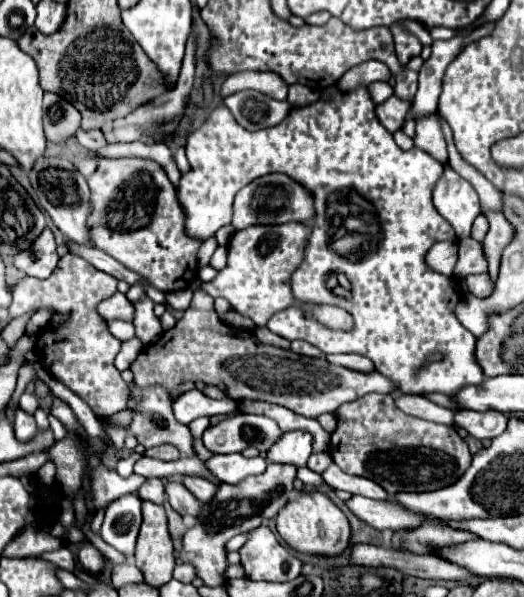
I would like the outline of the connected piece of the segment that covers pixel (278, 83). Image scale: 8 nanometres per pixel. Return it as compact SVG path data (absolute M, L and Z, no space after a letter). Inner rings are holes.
M240 72L224 80L220 88L220 96L226 98L240 90L256 90L274 100L286 100L288 86L282 78L272 72Z

